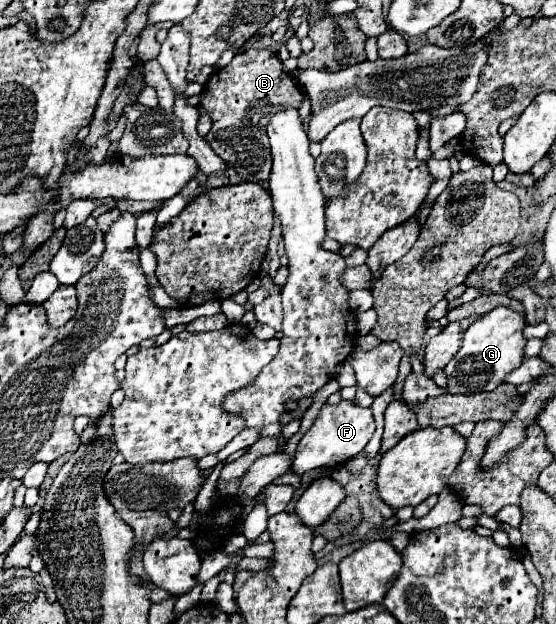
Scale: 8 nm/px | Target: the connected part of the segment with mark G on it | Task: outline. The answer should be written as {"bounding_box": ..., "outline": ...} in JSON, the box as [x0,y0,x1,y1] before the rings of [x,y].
{"bounding_box":[443,307,525,395],"outline":[[[495,307],[493,311],[485,313],[479,321],[469,325],[469,329],[463,331],[463,341],[457,355],[443,369],[447,375],[447,391],[453,395],[493,391],[505,379],[505,375],[509,375],[521,365],[525,347],[525,337],[521,333],[523,327],[525,317],[507,307]]]}

